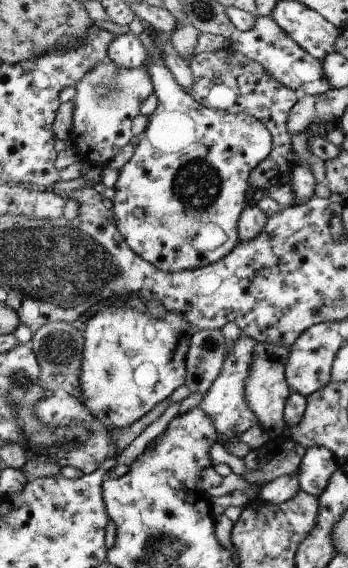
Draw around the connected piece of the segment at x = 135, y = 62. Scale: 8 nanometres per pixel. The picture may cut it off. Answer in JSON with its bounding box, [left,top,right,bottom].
[107,35,146,69]

